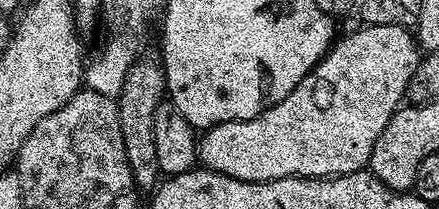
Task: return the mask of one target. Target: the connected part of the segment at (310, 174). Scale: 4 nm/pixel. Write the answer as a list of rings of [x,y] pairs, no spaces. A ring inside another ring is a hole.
[[[399,24],[387,26],[364,25],[361,28],[363,30],[355,30],[352,34],[345,35],[344,38],[342,35],[328,50],[326,56],[303,77],[301,84],[297,84],[297,88],[293,88],[293,92],[289,92],[289,96],[285,96],[285,100],[281,100],[281,104],[253,116],[253,120],[222,122],[210,127],[204,133],[207,135],[204,138],[202,135],[198,139],[198,161],[204,167],[215,170],[218,174],[233,176],[237,180],[245,180],[246,182],[268,182],[269,180],[281,180],[282,178],[336,178],[339,174],[352,174],[364,169],[371,161],[373,144],[377,144],[377,136],[381,136],[381,132],[385,132],[385,124],[389,124],[389,120],[395,114],[395,111],[400,109],[407,87],[411,85],[415,77],[415,67],[421,61],[421,51],[416,43],[414,33],[410,29],[402,30],[400,26]]]

